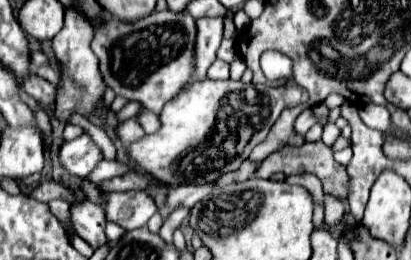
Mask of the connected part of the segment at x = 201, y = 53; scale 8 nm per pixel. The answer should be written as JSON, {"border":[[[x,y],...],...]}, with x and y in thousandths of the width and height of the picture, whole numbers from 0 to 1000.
{"border":[[[540,65],[482,73],[477,112],[482,135],[477,135],[477,212],[467,235],[467,304],[448,327],[448,342],[477,312],[496,312],[506,258],[526,235],[526,196],[540,158]]]}

